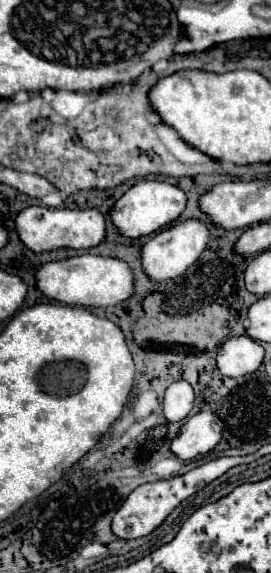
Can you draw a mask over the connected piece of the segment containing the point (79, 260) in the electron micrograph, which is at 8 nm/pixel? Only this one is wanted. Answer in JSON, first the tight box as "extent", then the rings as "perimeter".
{"extent":[37,253,135,307],"perimeter":[[[93,253],[77,255],[65,261],[51,261],[39,267],[37,287],[47,297],[79,307],[109,307],[127,301],[133,295],[135,279],[131,267],[117,257],[99,257]]]}

